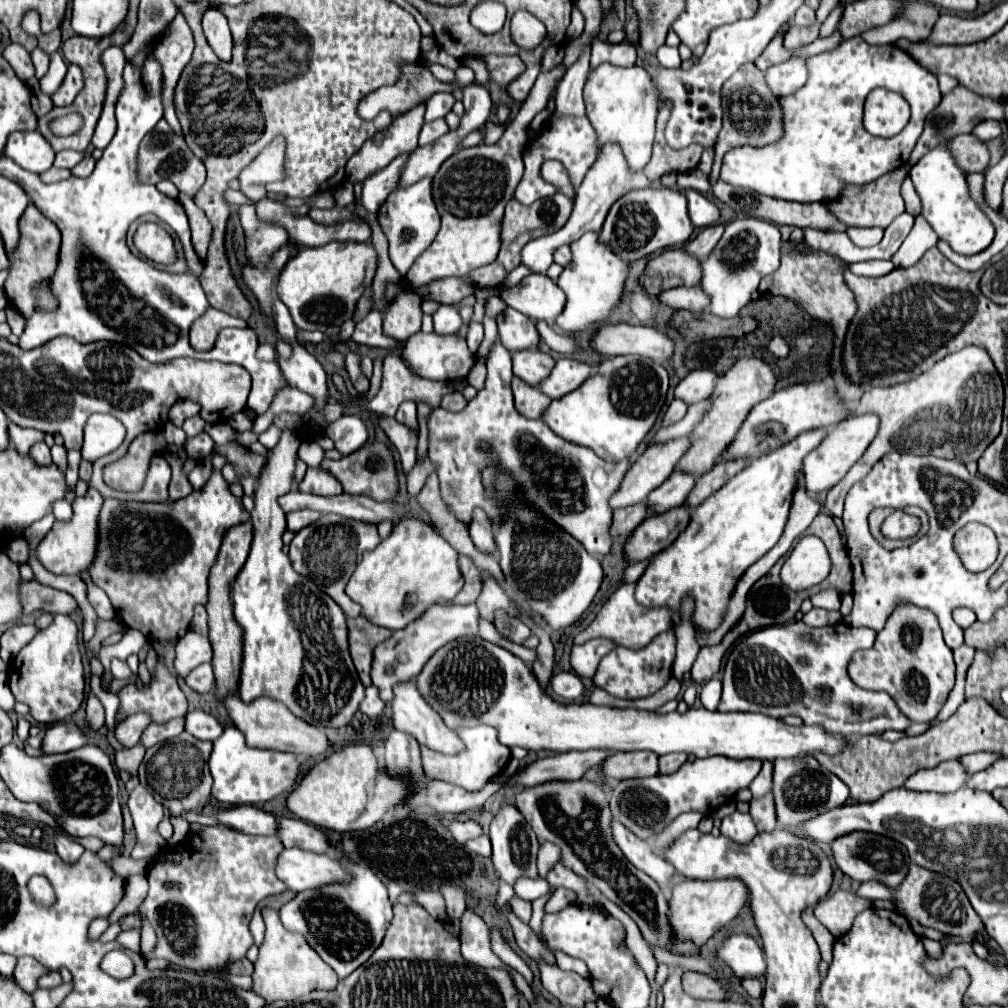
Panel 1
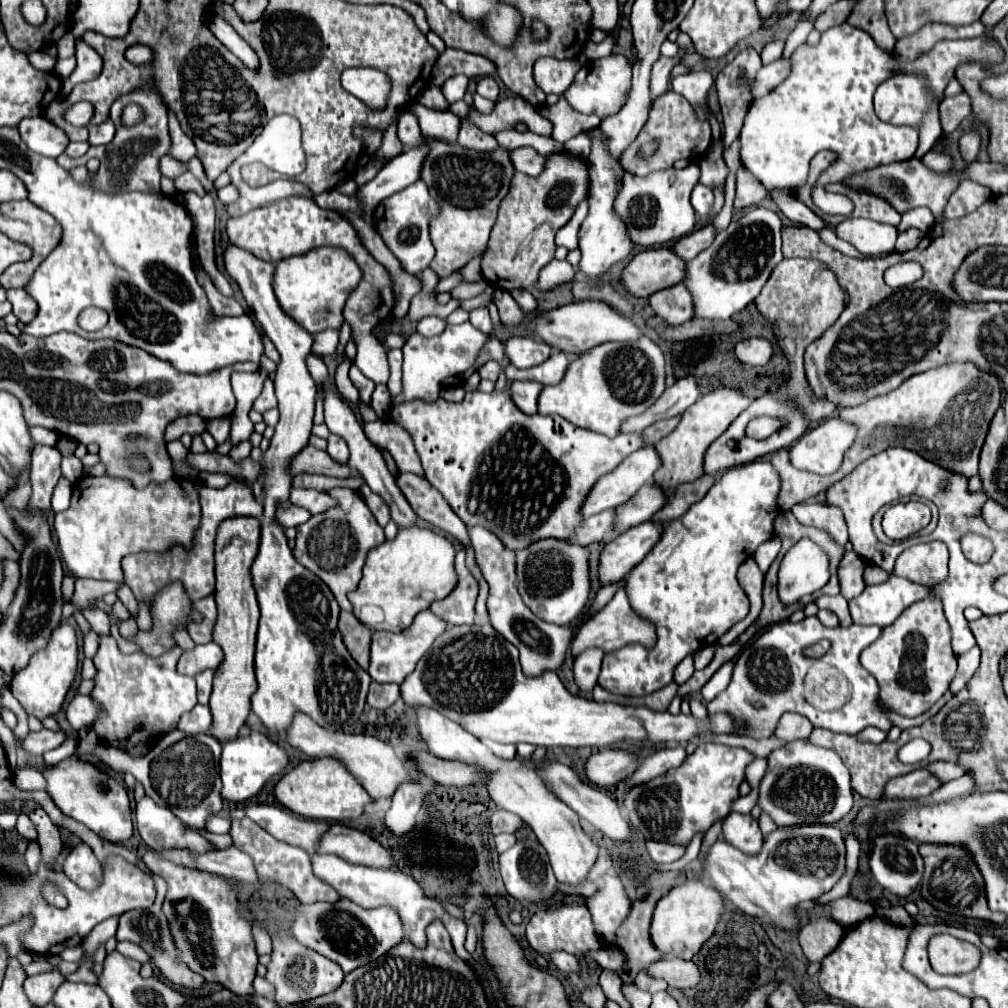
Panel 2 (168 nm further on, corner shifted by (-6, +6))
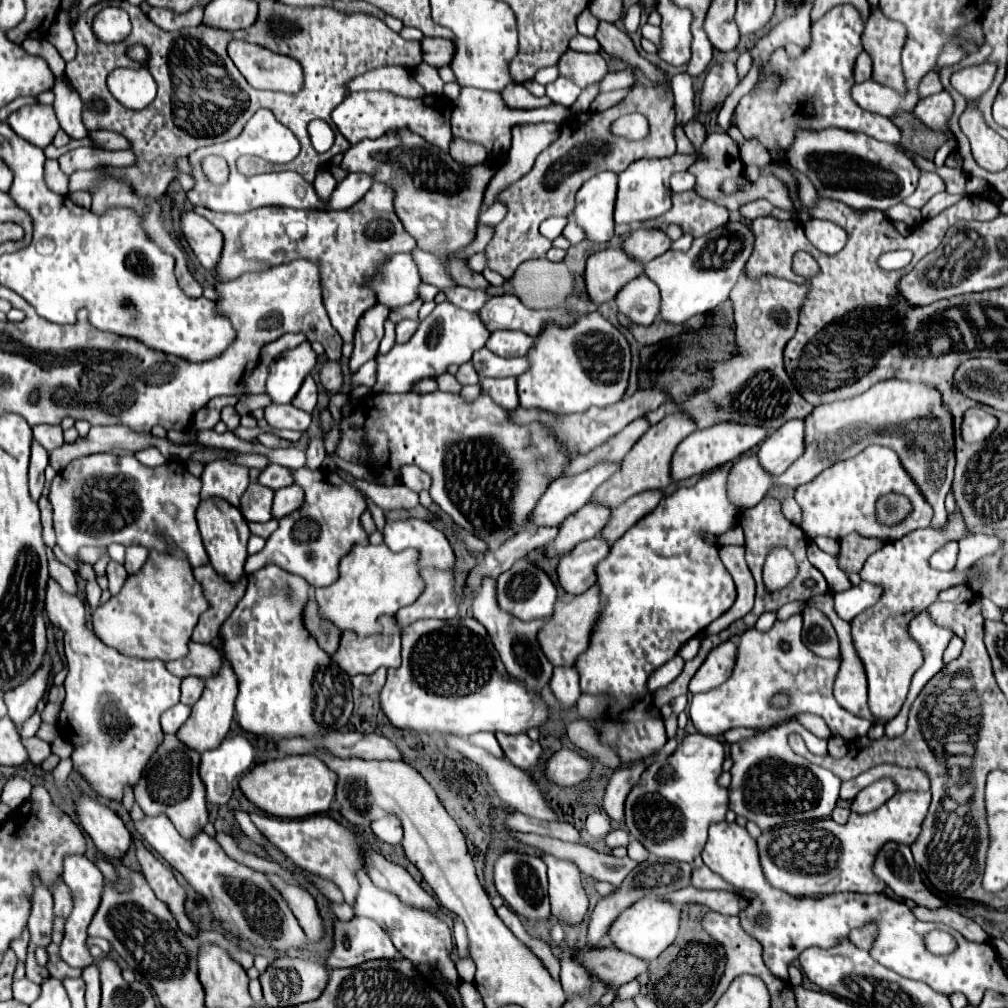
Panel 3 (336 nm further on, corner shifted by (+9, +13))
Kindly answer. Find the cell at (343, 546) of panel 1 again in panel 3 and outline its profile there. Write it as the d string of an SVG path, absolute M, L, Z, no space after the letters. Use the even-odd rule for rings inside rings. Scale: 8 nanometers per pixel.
M294 469L294 483L306 493L304 505L280 519L280 527L268 537L266 547L246 559L246 573L254 573L266 563L274 563L288 573L304 577L314 587L328 587L338 579L340 559L356 545L368 543L368 535L360 525L360 515L366 509L362 493L346 483L336 471Z

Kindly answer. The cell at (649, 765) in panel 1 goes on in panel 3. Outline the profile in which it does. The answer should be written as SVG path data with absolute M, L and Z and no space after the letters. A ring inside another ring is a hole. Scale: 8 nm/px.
M564 747L550 757L546 775L558 785L576 785L580 781L586 781L592 775L592 771L594 765L588 755Z

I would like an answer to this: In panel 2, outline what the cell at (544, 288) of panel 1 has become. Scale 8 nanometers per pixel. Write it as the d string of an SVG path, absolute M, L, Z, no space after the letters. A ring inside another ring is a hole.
M551 260L539 274L539 282L537 288L539 290L553 290L553 286L571 282L575 276L575 268L569 262L561 262L561 260Z

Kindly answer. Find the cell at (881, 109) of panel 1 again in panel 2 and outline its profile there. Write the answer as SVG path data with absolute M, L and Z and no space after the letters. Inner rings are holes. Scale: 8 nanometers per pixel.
M895 74L887 78L875 92L875 112L883 122L913 126L919 132L919 156L925 156L935 140L943 134L939 124L939 102L931 98L923 76L915 74Z

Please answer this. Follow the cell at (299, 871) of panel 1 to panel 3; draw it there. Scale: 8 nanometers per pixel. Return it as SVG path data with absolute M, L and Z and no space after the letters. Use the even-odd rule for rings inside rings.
M358 871L356 877L360 883L360 889L358 889L358 895L354 901L354 913L374 919L390 935L390 939L392 939L394 947L400 951L400 955L404 955L412 963L418 963L418 965L428 963L428 961L436 963L444 977L448 977L451 982L461 982L454 963L450 961L450 951L452 951L450 927L444 921L440 921L434 913L428 913L424 909L414 909L414 907L400 903L400 899L396 899L396 895L376 887L364 871Z

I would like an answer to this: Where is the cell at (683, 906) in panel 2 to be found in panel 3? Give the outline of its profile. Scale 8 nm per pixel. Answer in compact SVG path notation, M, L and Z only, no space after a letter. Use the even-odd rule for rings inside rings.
M648 895L642 897L640 901L636 901L632 907L628 907L612 925L608 937L610 941L626 953L632 953L636 957L642 959L656 959L666 947L670 947L678 935L678 927L680 927L680 915L682 911L678 907L674 907L670 901Z

